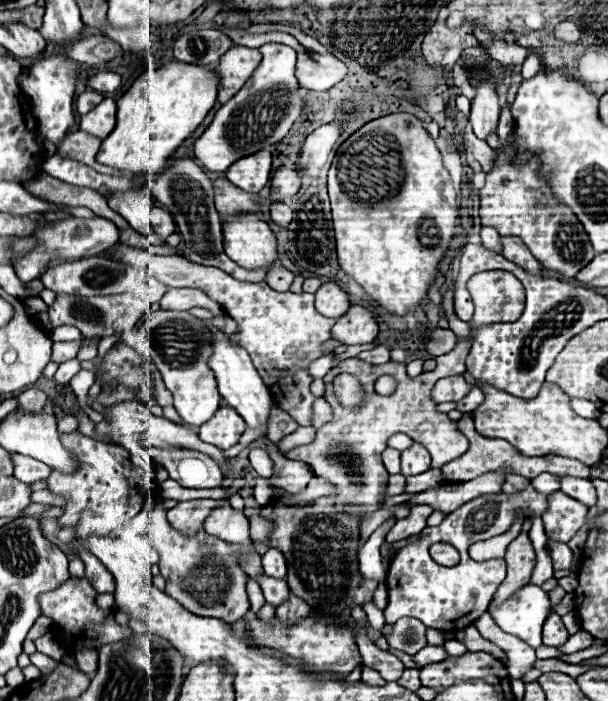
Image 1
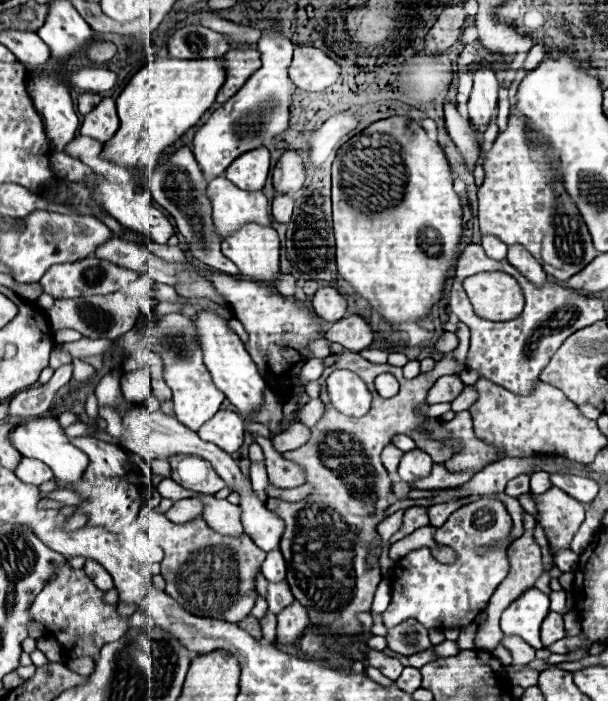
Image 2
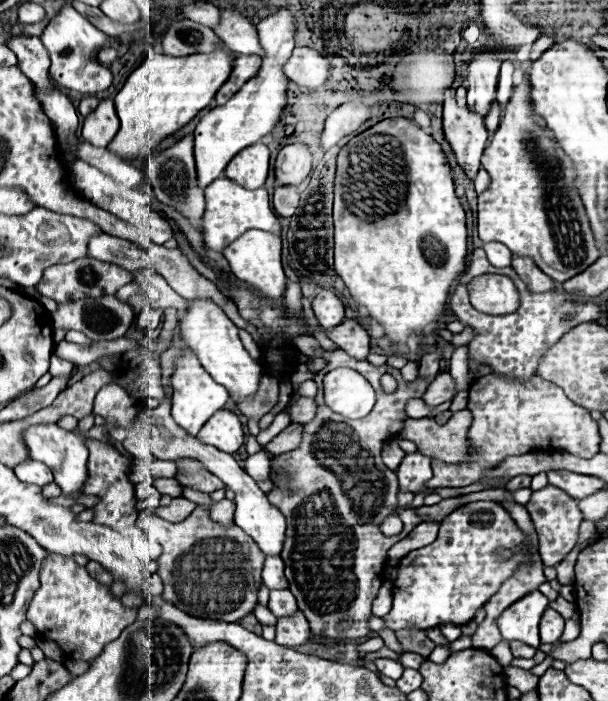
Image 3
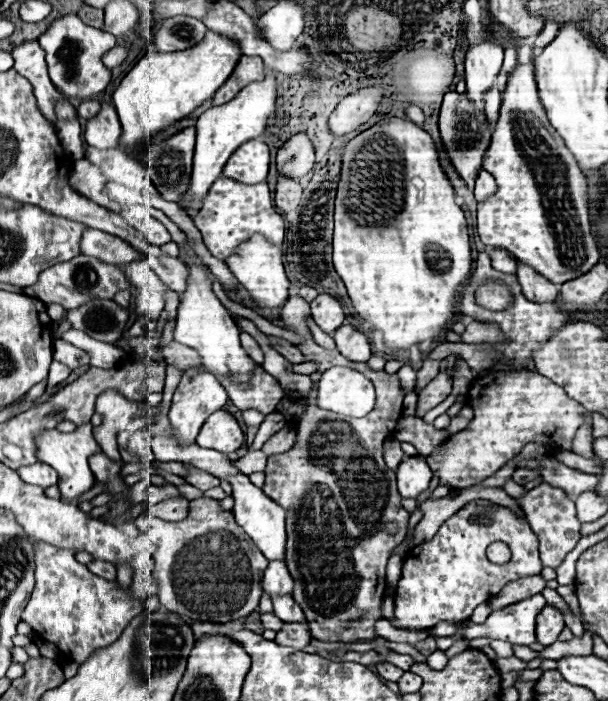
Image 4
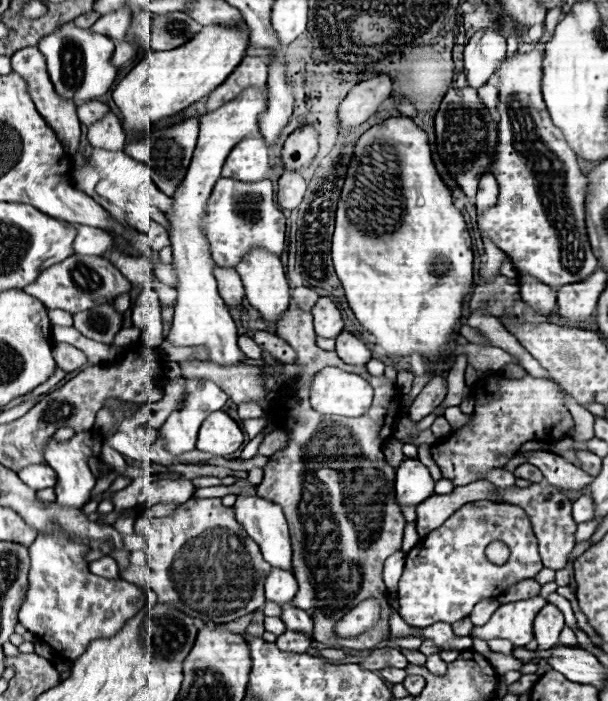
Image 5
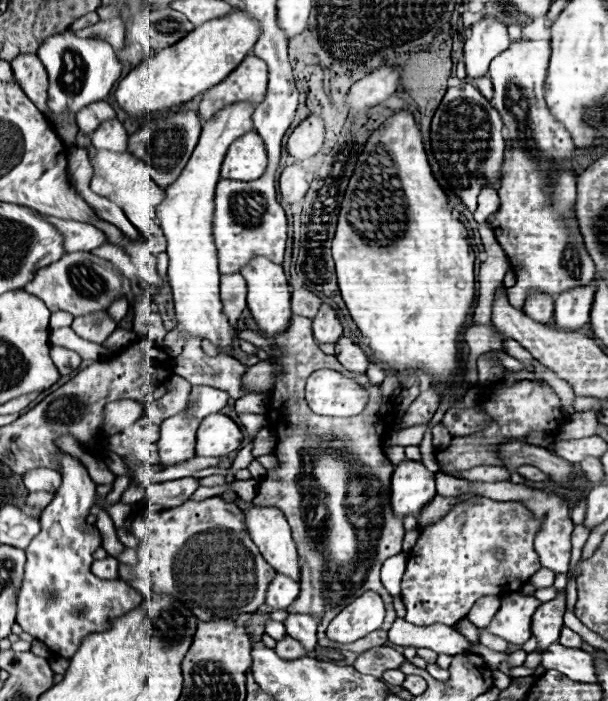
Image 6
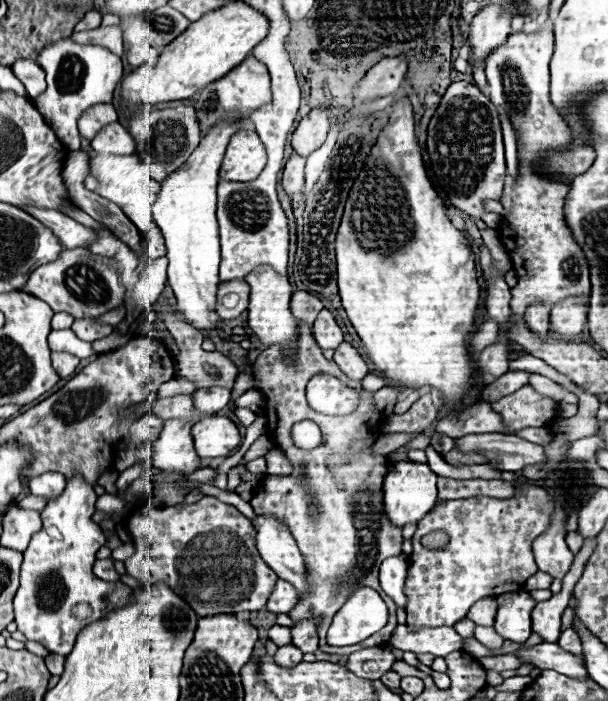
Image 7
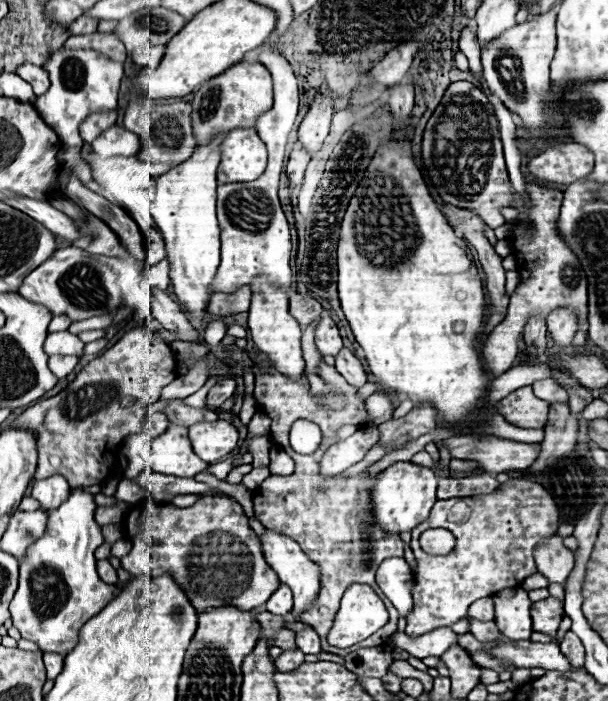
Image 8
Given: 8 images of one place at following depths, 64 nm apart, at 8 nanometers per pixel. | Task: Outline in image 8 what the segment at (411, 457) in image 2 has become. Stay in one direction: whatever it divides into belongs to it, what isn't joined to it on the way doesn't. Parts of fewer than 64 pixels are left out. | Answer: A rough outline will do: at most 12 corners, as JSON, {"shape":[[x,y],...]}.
{"shape":[[412,462],[376,476],[372,514],[388,534],[416,528],[438,476]]}

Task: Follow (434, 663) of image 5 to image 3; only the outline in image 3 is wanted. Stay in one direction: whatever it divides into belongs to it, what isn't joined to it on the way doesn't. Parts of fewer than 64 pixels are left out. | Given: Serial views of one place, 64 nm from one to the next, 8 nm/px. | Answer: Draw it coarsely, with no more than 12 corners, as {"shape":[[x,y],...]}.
{"shape":[[450,644],[436,646],[428,660],[442,664],[452,652]]}

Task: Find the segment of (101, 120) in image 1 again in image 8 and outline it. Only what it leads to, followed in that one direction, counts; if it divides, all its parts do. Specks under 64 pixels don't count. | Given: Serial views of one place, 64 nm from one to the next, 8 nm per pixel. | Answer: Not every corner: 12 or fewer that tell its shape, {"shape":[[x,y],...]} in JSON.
{"shape":[[112,126],[92,142],[100,156],[134,156],[140,138]]}

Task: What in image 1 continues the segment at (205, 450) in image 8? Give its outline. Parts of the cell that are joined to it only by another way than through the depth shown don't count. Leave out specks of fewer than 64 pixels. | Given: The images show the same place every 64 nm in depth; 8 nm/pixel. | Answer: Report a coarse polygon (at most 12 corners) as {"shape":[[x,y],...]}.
{"shape":[[220,408],[200,426],[200,438],[222,450],[238,444],[246,424]]}

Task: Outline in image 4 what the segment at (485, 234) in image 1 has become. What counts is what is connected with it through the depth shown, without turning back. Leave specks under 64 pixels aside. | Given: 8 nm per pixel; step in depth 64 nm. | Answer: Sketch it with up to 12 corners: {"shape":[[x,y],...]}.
{"shape":[[490,246],[492,266],[502,272],[516,272],[516,260],[502,246]]}

